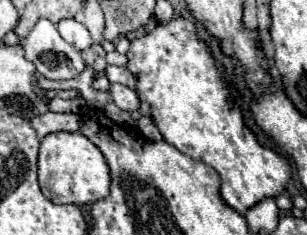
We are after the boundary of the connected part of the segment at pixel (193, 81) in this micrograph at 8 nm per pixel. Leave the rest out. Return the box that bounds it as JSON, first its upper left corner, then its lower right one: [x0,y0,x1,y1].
[126,16,290,214]

